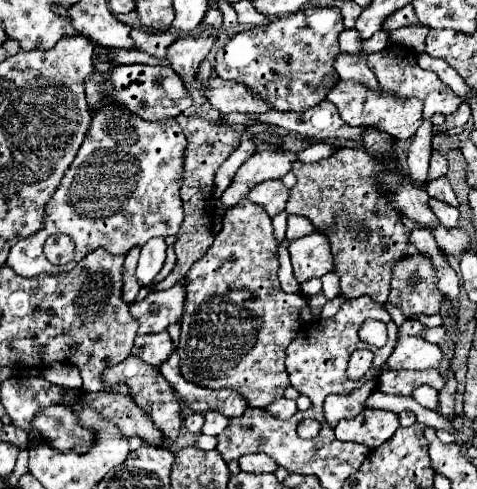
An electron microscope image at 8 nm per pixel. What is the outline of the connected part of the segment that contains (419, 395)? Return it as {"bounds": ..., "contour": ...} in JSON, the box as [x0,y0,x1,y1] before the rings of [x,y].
{"bounds":[413,386,437,410],"contour":[[[419,386],[419,388],[413,392],[413,398],[415,398],[421,406],[425,406],[425,408],[429,408],[429,410],[435,410],[435,408],[437,408],[437,390],[431,388],[431,386]]]}

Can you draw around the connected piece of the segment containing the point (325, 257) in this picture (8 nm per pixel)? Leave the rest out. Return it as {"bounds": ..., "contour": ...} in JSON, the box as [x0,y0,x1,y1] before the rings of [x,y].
{"bounds":[289,232,335,282],"contour":[[[313,232],[289,242],[289,254],[293,264],[293,274],[297,282],[307,282],[311,278],[321,278],[335,268],[331,244],[325,234]]]}

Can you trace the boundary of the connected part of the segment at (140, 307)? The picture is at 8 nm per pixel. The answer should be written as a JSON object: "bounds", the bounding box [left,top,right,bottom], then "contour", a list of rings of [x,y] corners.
{"bounds":[129,282,185,334],"contour":[[[179,282],[163,292],[149,292],[141,302],[129,306],[131,316],[139,322],[139,334],[157,334],[167,330],[169,324],[177,322],[183,314],[185,284]]]}

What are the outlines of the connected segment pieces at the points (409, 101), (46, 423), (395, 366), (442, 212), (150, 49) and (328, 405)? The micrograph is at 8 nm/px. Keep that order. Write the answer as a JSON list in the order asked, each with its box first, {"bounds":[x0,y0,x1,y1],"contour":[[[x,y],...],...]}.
[{"bounds":[327,80,423,140],"contour":[[[339,80],[335,88],[329,90],[327,100],[337,106],[339,116],[349,126],[377,126],[379,130],[385,130],[399,140],[413,138],[415,130],[423,122],[423,102],[419,102],[417,98],[395,98],[395,94],[385,94],[385,90],[379,90],[379,94],[375,94],[375,90],[367,90],[367,86],[359,82]]]},{"bounds":[33,406,95,452],"contour":[[[49,406],[39,410],[33,418],[33,428],[57,450],[87,452],[93,446],[95,432],[77,424],[75,414],[65,406]]]},{"bounds":[383,336,443,370],"contour":[[[399,336],[393,354],[387,360],[383,370],[425,370],[425,368],[439,368],[443,362],[443,354],[437,344],[429,344],[423,338],[413,336]]]},{"bounds":[429,198,459,228],"contour":[[[429,198],[429,208],[433,210],[433,214],[439,218],[439,222],[447,228],[457,228],[459,226],[459,210],[453,206],[447,206],[439,200]]]},{"bounds":[141,32,179,58],"contour":[[[163,32],[163,34],[149,34],[149,40],[145,44],[141,44],[141,50],[151,54],[151,56],[157,56],[157,58],[165,58],[167,56],[167,46],[171,46],[171,42],[175,42],[179,36],[173,34],[173,32]]]},{"bounds":[325,382,377,428],"contour":[[[363,382],[359,390],[353,390],[351,394],[331,394],[325,398],[325,420],[335,428],[339,420],[343,418],[355,418],[365,410],[367,396],[375,390],[377,382]]]}]

